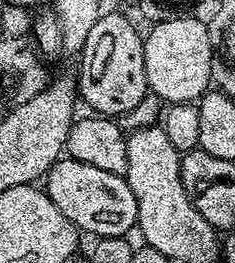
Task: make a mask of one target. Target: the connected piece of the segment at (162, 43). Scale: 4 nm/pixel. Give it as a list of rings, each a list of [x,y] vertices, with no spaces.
[[[195,16],[168,18],[143,35],[148,89],[164,104],[196,102],[209,89],[212,82],[212,41],[208,28],[209,23]]]

